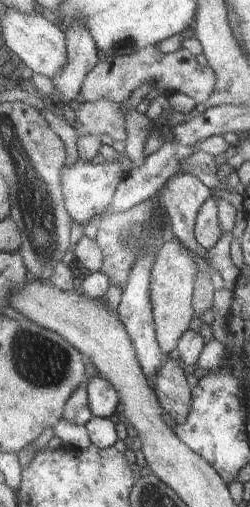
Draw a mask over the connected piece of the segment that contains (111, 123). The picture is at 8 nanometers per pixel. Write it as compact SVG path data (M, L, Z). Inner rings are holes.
M106 99L85 101L75 112L77 122L74 130L78 135L107 133L118 142L128 138L126 119L120 103Z

